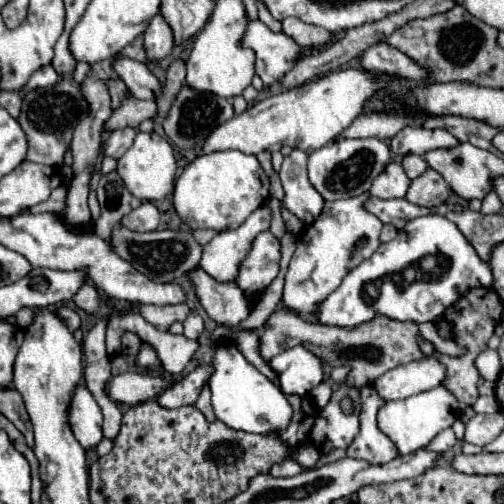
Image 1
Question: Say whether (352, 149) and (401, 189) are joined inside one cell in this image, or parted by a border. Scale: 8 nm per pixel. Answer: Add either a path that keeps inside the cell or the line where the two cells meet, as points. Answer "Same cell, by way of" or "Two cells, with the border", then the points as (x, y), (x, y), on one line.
Two cells, with the border (369, 191), (375, 178), (383, 173), (383, 170), (393, 159)

